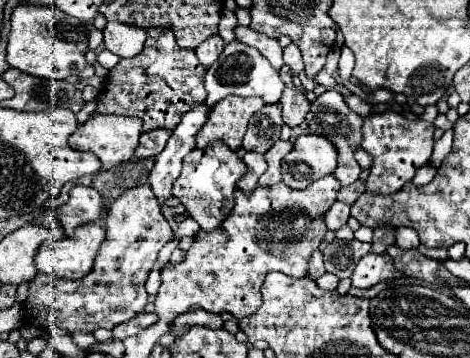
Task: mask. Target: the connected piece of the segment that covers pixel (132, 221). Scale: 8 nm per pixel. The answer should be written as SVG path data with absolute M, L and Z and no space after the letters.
M149 184L131 188L113 200L105 216L105 240L95 256L93 270L79 280L63 280L37 272L29 282L27 312L49 326L67 332L95 332L97 328L115 328L141 314L147 304L145 280L157 260L159 250L171 240L173 230L161 214L159 200Z

